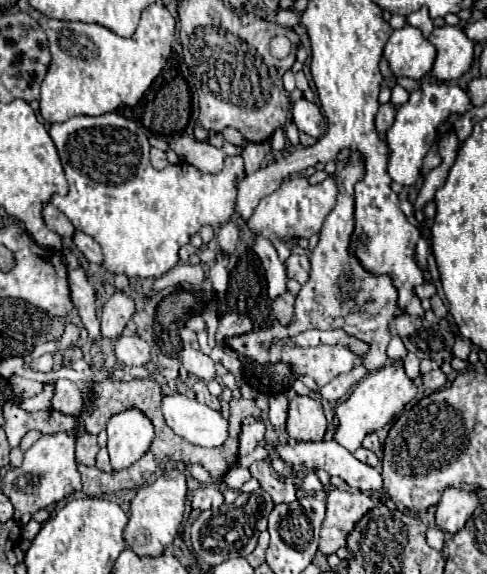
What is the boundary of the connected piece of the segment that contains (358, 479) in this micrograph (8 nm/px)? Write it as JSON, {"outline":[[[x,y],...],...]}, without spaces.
{"outline":[[[320,440],[320,442],[298,442],[298,444],[278,444],[276,446],[276,454],[292,464],[292,466],[306,466],[306,470],[324,470],[328,472],[330,476],[340,476],[348,486],[352,488],[358,488],[362,492],[374,492],[374,490],[380,490],[382,488],[382,476],[376,468],[356,460],[346,448],[342,448],[338,442],[334,440]]]}

